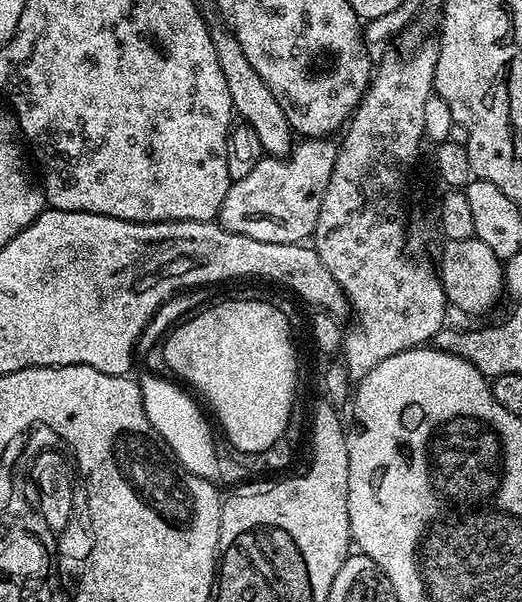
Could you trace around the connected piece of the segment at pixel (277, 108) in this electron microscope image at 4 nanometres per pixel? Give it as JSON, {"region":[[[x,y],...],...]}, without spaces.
{"region":[[[219,25],[211,27],[212,43],[214,52],[218,55],[218,65],[222,68],[222,76],[226,76],[226,88],[230,88],[233,111],[250,128],[254,128],[265,155],[287,156],[291,154],[294,145],[294,131],[292,125],[286,120],[286,112],[282,112],[282,104],[278,104],[278,100],[274,100],[274,92],[270,92],[270,88],[266,88],[262,76],[258,76],[258,72],[254,72],[250,60],[246,60],[246,52],[242,52],[242,44],[238,44],[232,31],[228,29],[227,25]]]}

